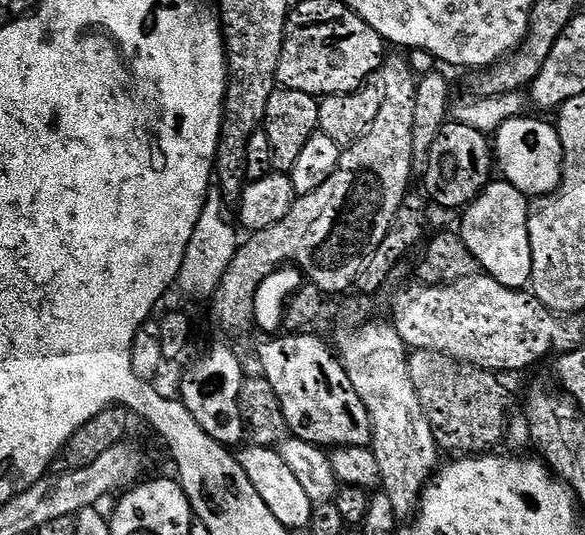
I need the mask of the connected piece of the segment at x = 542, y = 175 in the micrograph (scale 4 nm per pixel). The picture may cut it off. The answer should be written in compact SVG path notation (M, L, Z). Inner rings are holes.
M530 117L510 118L503 126L499 126L492 138L492 150L496 155L496 162L500 170L502 166L501 177L505 181L515 186L521 194L545 196L562 185L562 145L558 131L551 123L549 126L548 123L541 122L538 118Z

